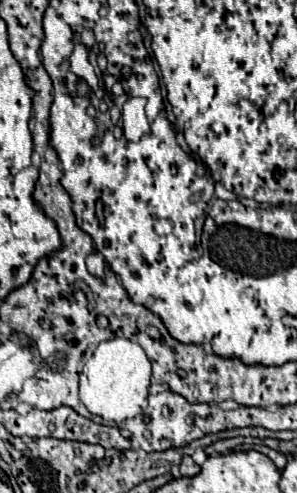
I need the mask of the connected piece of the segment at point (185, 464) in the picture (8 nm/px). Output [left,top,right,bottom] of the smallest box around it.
[180,457,200,477]

